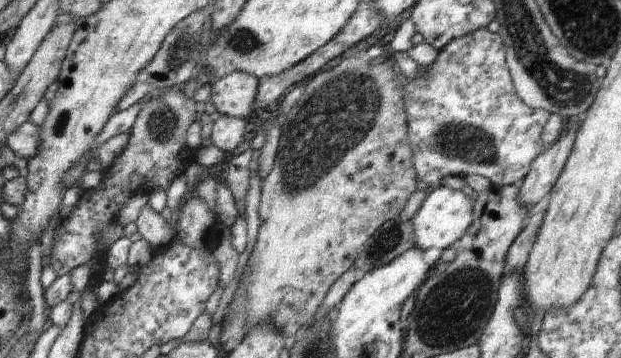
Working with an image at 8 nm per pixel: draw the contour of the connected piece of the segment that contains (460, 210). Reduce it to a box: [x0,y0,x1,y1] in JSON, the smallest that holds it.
[410,185,473,251]

